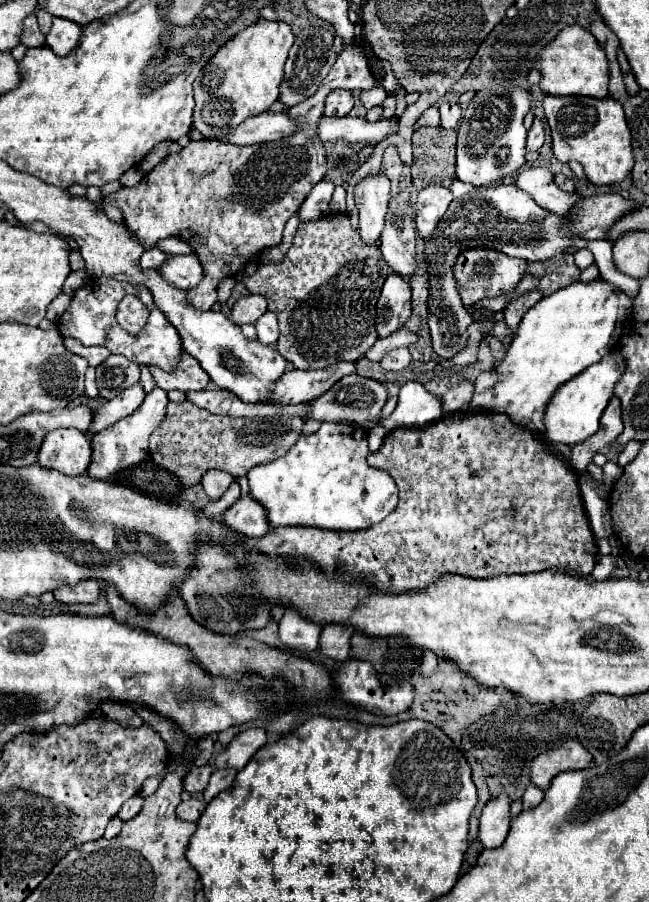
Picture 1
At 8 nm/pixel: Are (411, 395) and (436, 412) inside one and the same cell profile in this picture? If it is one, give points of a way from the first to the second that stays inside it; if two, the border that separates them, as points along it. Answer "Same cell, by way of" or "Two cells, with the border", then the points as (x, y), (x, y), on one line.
Same cell, by way of (424, 401)

